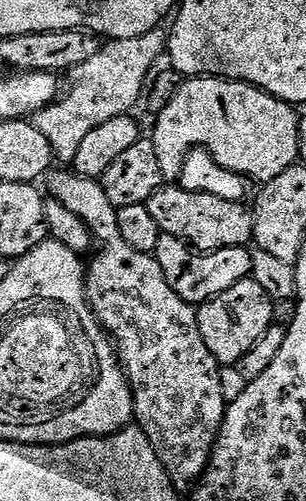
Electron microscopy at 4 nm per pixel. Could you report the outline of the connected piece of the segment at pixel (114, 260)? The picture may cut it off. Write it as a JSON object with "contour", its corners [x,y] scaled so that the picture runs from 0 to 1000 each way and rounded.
{"contour":[[[167,341],[160,389],[193,399],[222,419],[235,419],[294,453],[297,473],[333,485],[333,503],[304,505],[307,521],[291,521],[281,547],[278,583],[288,589],[307,627],[350,665],[379,681],[379,701],[408,749],[438,786],[438,838],[448,852],[477,864],[490,888],[513,898],[529,926],[556,944],[572,968],[631,968],[660,956],[699,896],[719,850],[739,832],[742,794],[725,768],[725,735],[712,719],[680,699],[647,649],[637,609],[618,607],[536,555],[523,523],[484,503],[448,503],[405,483],[386,449],[386,417],[353,399],[310,353],[268,351],[258,343]]]}

